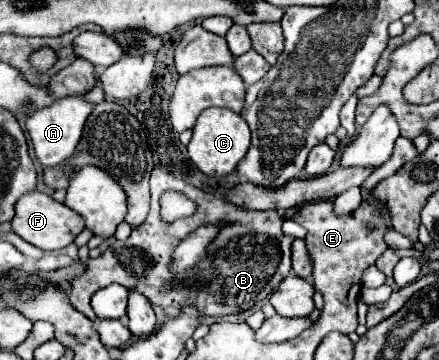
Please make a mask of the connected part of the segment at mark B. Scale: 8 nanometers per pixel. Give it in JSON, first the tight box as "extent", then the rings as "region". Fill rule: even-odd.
{"extent":[70,166,294,320],"region":[[[156,166],[150,174],[150,190],[154,190],[154,200],[144,224],[132,230],[130,238],[122,242],[114,242],[106,252],[98,258],[90,258],[86,270],[72,280],[70,302],[76,310],[80,310],[90,320],[96,320],[96,314],[90,306],[90,298],[94,292],[102,290],[108,284],[124,284],[128,290],[136,290],[152,306],[160,308],[182,308],[194,306],[204,316],[228,316],[240,314],[254,308],[260,300],[268,298],[274,292],[274,278],[286,278],[290,272],[290,246],[294,242],[292,236],[282,232],[284,216],[278,210],[246,210],[228,202],[222,196],[214,196],[202,192],[184,180],[174,178],[168,170]],[[158,188],[178,188],[190,200],[198,204],[198,210],[192,218],[176,220],[166,224],[158,218]],[[200,226],[220,226],[216,236],[216,252],[208,252],[204,260],[200,260],[190,276],[190,282],[174,282],[174,274],[170,272],[172,254],[176,246],[196,228]],[[124,252],[130,252],[124,256]],[[134,264],[134,268],[126,268]]]}

